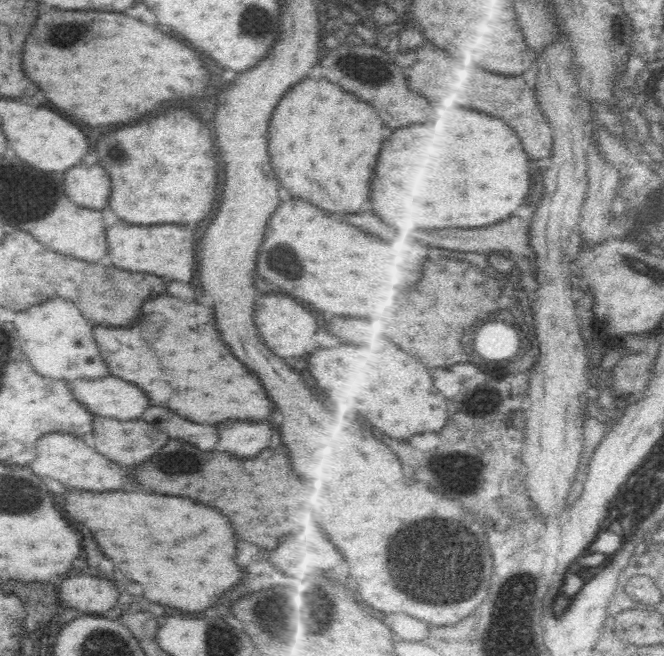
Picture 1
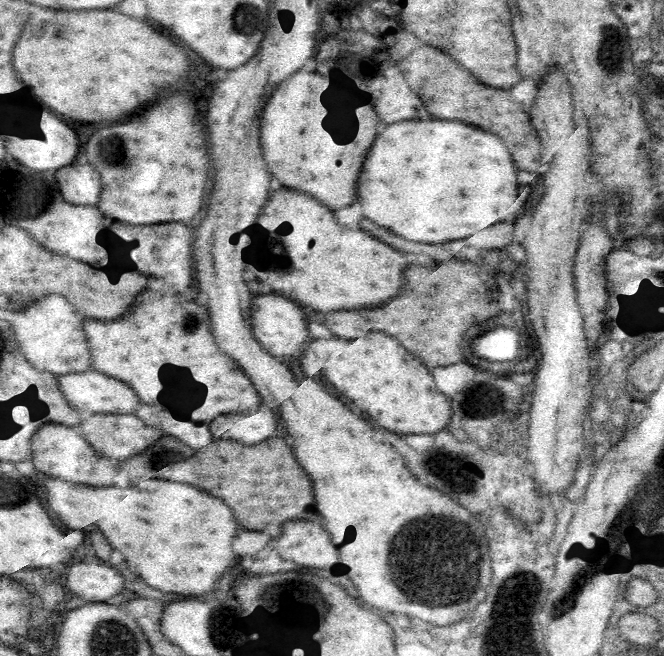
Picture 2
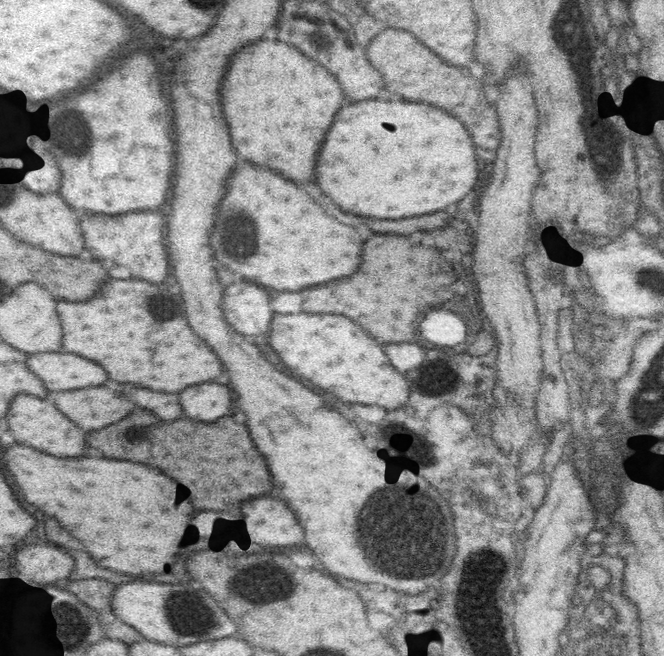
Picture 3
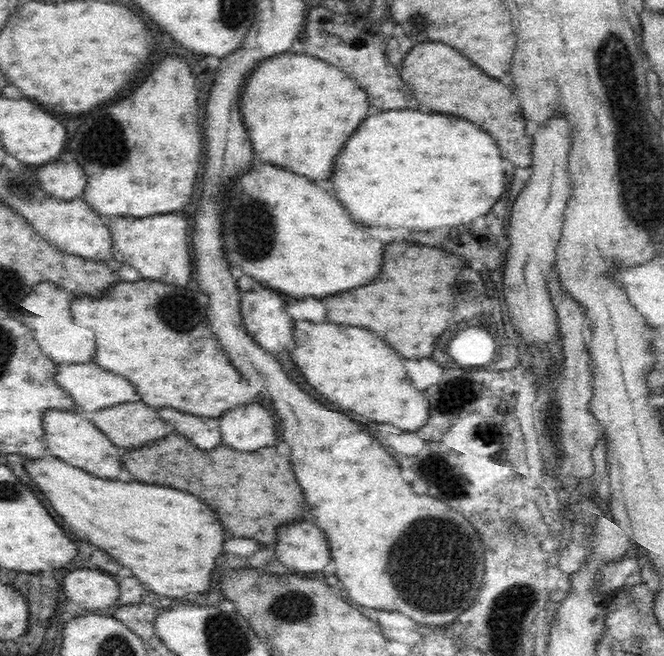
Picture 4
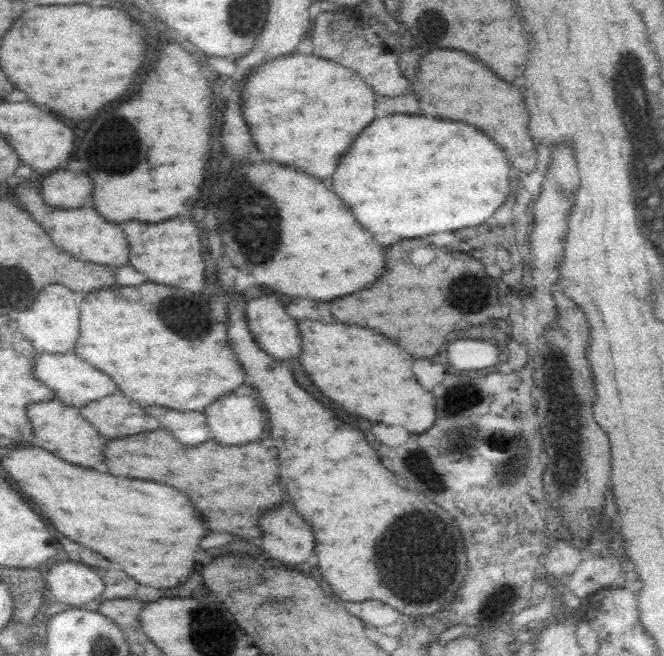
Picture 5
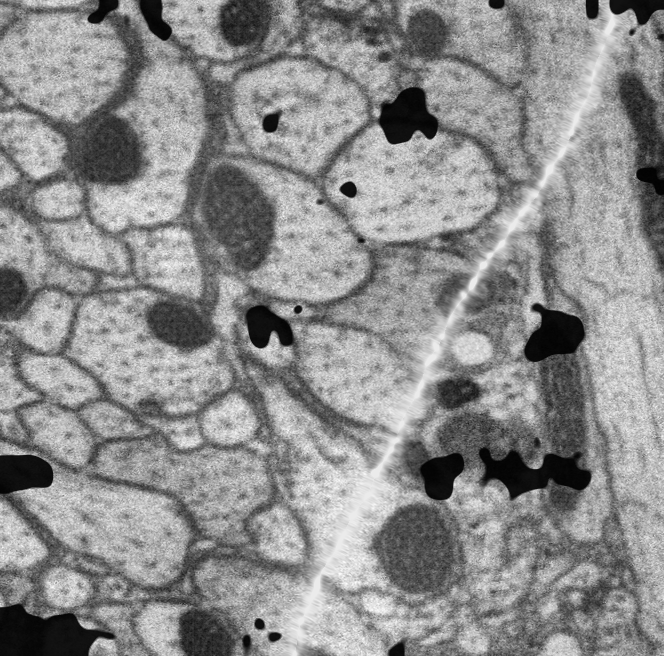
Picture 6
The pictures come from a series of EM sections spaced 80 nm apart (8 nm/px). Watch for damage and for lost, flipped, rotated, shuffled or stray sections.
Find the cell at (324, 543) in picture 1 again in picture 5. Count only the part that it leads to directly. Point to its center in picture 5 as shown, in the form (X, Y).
(285, 536)

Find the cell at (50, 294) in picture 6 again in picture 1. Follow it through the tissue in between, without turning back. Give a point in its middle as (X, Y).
(57, 339)

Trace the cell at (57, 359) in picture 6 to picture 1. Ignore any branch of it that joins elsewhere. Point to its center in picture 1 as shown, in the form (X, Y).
(109, 397)

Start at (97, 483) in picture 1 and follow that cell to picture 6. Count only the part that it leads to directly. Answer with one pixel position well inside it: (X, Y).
(60, 433)

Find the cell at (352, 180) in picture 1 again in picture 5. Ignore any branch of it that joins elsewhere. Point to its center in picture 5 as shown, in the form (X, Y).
(308, 110)

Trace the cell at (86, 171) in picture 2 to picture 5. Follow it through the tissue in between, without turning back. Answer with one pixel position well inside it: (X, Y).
(61, 190)

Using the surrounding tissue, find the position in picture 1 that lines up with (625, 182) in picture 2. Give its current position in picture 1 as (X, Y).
(621, 180)

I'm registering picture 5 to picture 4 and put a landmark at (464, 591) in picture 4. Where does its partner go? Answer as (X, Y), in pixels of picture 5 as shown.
(453, 587)

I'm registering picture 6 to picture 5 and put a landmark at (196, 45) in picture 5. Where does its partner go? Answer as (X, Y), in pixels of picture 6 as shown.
(193, 51)

